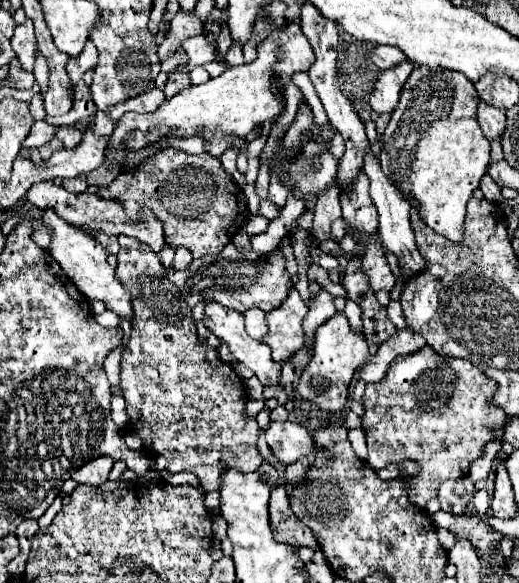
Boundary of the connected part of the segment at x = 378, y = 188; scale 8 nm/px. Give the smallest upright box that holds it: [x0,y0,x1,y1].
[364,150,424,301]

